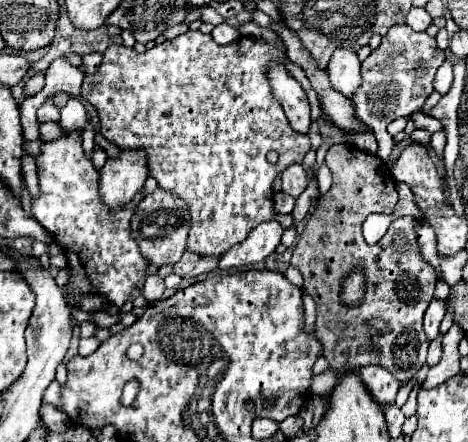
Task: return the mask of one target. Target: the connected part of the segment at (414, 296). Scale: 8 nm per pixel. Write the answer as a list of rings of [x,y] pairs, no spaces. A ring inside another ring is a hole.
[[[334,144],[326,152],[326,164],[332,172],[332,188],[320,196],[316,212],[308,216],[308,224],[302,232],[302,238],[298,240],[294,252],[292,252],[292,266],[296,266],[302,276],[304,276],[304,288],[306,292],[314,298],[316,302],[316,336],[324,346],[324,358],[328,360],[330,368],[336,372],[350,372],[360,366],[370,366],[378,364],[394,378],[404,384],[416,376],[416,372],[426,364],[426,354],[428,354],[428,338],[422,330],[422,318],[428,308],[428,302],[432,302],[434,286],[438,282],[436,270],[422,260],[418,252],[418,242],[414,234],[414,218],[404,216],[398,218],[390,224],[386,236],[370,246],[362,238],[362,224],[368,218],[368,214],[378,212],[378,214],[392,214],[394,206],[398,202],[398,192],[396,192],[396,182],[388,170],[388,166],[378,158],[368,152],[362,152],[358,148],[346,146],[346,144]],[[364,262],[366,268],[366,298],[362,306],[358,308],[346,308],[340,304],[340,284],[348,272]]]

